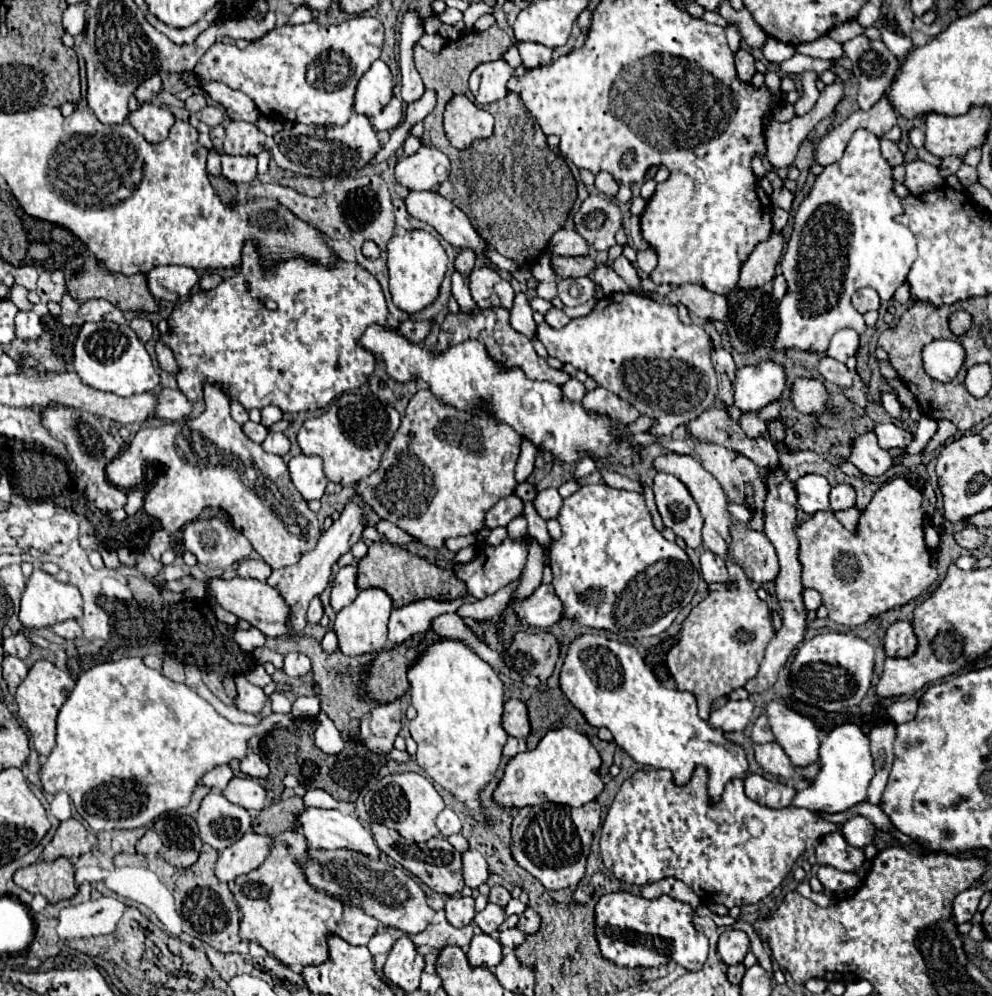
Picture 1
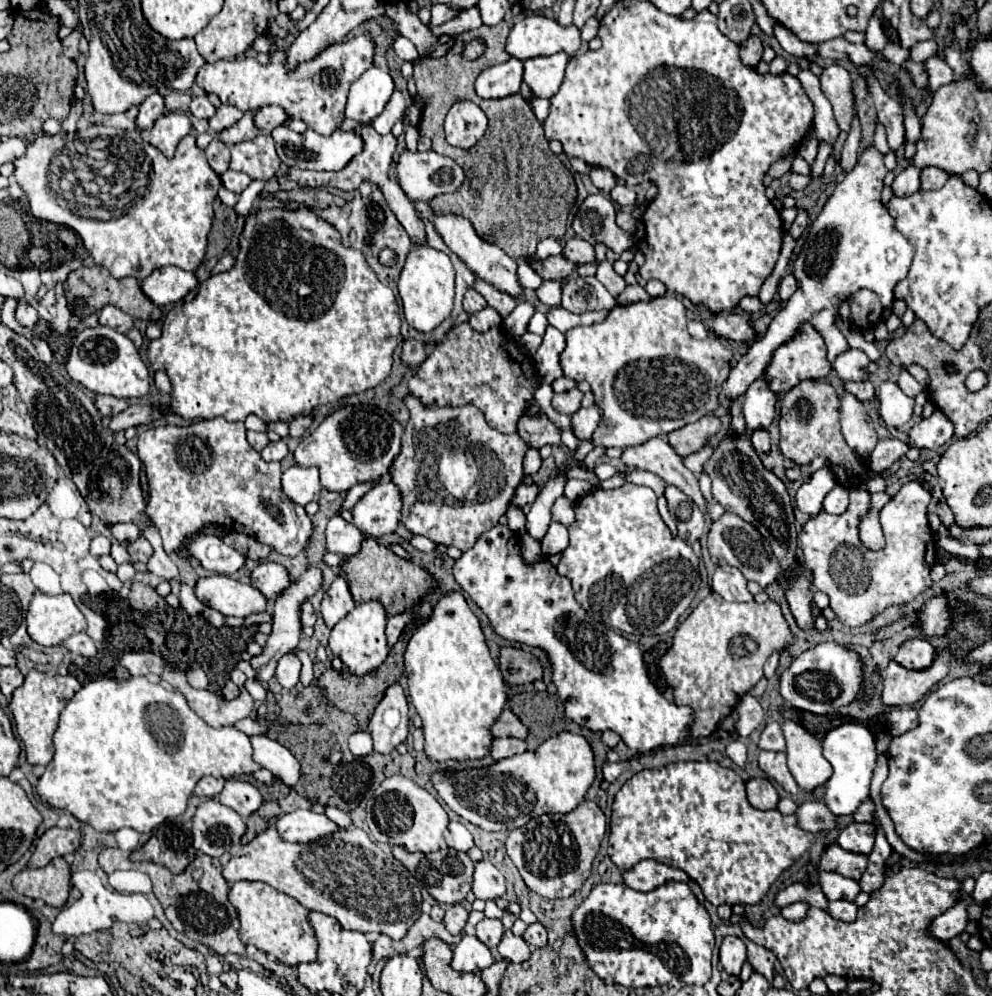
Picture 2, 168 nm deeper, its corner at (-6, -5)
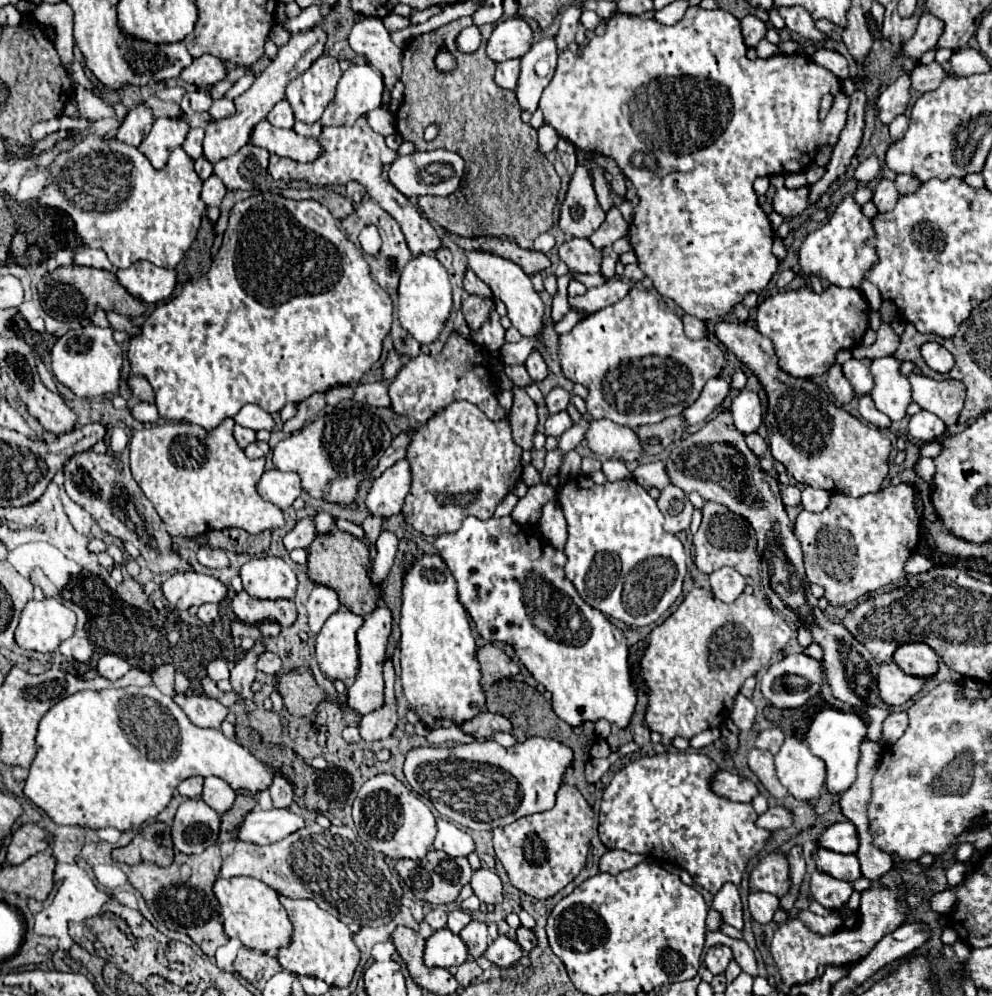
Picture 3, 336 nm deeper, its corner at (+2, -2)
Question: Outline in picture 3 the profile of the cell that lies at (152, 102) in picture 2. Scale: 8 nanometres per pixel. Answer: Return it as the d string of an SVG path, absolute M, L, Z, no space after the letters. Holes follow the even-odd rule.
M138 104L134 106L128 116L124 118L124 122L120 124L118 132L116 132L116 138L124 144L130 144L130 146L140 146L140 142L146 138L146 134L150 132L150 126L152 126L154 118L152 118L152 110L144 104Z

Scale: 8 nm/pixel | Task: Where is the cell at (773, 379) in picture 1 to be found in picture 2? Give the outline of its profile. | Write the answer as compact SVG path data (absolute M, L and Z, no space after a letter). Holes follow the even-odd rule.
M764 377L756 379L740 399L748 429L766 429L772 423L776 415L776 393Z

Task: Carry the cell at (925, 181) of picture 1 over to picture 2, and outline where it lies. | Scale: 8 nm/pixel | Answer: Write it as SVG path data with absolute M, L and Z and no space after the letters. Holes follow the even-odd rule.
M908 165L892 183L894 195L904 197L904 195L912 195L916 191L920 191L920 167L916 165Z

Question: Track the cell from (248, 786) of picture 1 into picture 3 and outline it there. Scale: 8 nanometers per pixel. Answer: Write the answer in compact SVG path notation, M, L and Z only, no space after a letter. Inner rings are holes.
M204 778L204 790L202 790L202 800L214 808L218 814L224 814L230 808L230 802L234 802L234 790L226 786L220 778Z

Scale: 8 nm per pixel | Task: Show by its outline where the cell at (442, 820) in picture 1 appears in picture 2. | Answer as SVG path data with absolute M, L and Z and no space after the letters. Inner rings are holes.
M450 821L450 825L444 831L444 839L446 839L448 847L452 847L456 851L468 851L474 845L472 833L466 829L466 825L462 821Z

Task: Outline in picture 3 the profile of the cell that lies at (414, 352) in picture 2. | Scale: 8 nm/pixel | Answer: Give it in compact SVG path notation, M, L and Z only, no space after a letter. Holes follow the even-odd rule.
M394 350L388 352L388 358L386 358L384 366L382 366L382 378L384 378L384 382L390 382L398 374L400 368L402 368L402 356L396 354Z

